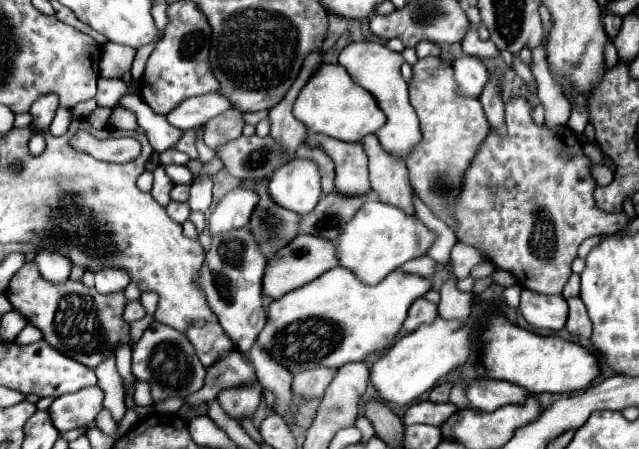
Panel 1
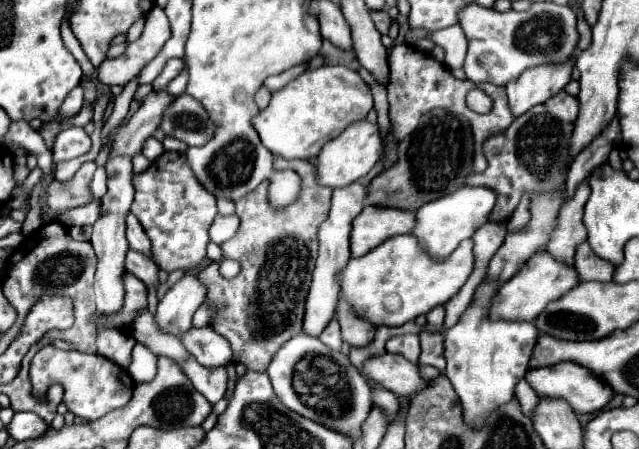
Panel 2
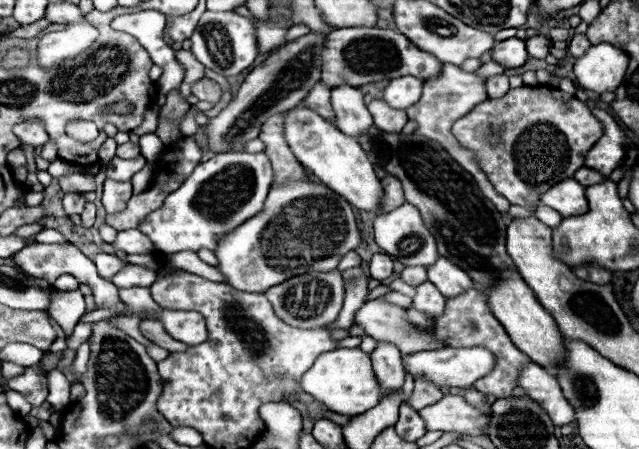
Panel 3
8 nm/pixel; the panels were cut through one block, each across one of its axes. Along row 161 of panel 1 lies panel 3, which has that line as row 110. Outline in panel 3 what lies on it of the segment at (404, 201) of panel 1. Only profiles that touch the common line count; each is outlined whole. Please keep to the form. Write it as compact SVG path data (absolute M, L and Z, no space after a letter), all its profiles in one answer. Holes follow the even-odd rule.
M374 100L368 104L368 110L374 118L374 126L378 130L384 130L384 132L402 132L402 128L406 126L408 118L406 118L406 112L404 110L396 110L396 108L390 108L384 100Z

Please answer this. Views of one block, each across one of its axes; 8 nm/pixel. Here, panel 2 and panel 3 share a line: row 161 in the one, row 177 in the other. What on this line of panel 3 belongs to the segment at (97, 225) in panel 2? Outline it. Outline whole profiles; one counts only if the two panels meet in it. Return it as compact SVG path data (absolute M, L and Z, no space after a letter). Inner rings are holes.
M114 158L112 162L106 164L106 176L114 178L114 180L130 180L136 172L140 172L144 168L144 158L130 158L130 160L122 160L122 158Z

